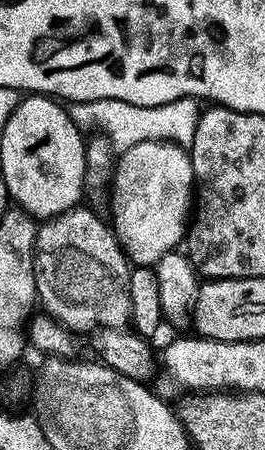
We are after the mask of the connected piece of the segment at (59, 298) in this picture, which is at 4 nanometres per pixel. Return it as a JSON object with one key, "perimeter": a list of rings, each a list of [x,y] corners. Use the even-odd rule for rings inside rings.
{"perimeter":[[[77,206],[62,214],[45,219],[36,230],[34,274],[39,307],[45,315],[58,321],[69,331],[78,333],[101,328],[125,329],[132,319],[129,280],[130,261],[116,239],[115,232],[100,216],[95,216],[88,206]]]}

